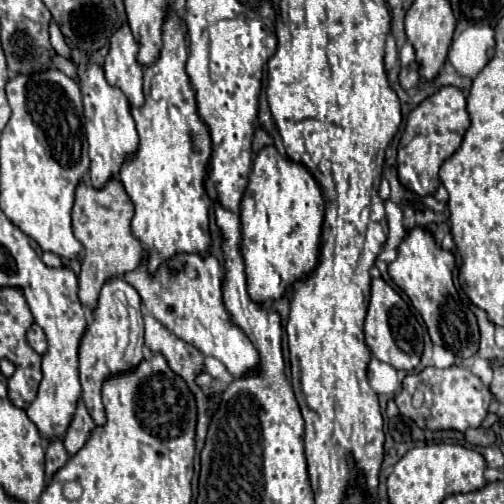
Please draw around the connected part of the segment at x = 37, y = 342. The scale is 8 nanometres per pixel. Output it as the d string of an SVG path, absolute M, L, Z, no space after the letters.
M32 324L26 332L26 338L28 338L28 344L38 352L38 354L44 354L46 352L46 336L42 332L42 328L38 324Z

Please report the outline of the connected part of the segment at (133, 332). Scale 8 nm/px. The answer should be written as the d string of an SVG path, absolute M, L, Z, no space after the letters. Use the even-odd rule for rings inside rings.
M120 276L110 278L104 282L102 292L98 296L98 304L92 310L92 322L86 326L86 332L80 340L78 348L78 370L80 370L80 384L82 384L82 398L84 404L100 426L104 424L104 406L100 388L102 382L112 372L124 372L134 368L140 360L144 360L144 322L142 322L142 304L138 292L126 284Z

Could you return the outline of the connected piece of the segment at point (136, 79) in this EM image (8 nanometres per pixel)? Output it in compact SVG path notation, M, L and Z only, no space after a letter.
M122 24L114 30L110 36L110 50L104 60L104 72L106 80L112 86L118 86L126 96L130 104L144 104L142 88L142 64L136 60L138 44L128 28L128 24Z

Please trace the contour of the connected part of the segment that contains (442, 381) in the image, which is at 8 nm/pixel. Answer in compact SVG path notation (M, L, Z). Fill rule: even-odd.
M430 366L420 372L408 374L402 380L402 390L394 396L394 402L400 414L412 418L420 428L424 430L450 430L452 428L460 432L466 432L468 428L478 428L482 424L482 420L488 414L490 400L492 400L490 388L484 386L476 374L472 374L470 370L462 366L450 366L444 370ZM416 390L424 392L424 402L420 408L414 408L410 404L410 398Z

